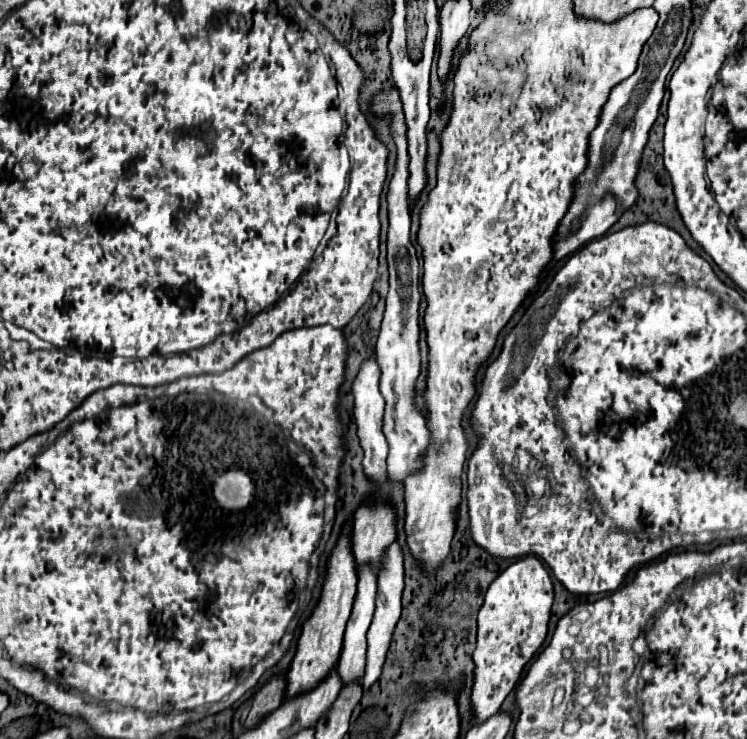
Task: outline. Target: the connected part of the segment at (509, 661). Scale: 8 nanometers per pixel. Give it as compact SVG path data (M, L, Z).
M523 557L509 565L487 589L483 609L479 611L479 633L475 661L475 683L471 701L477 713L475 723L485 721L499 711L505 697L517 687L525 665L541 649L551 619L553 583L537 557Z

